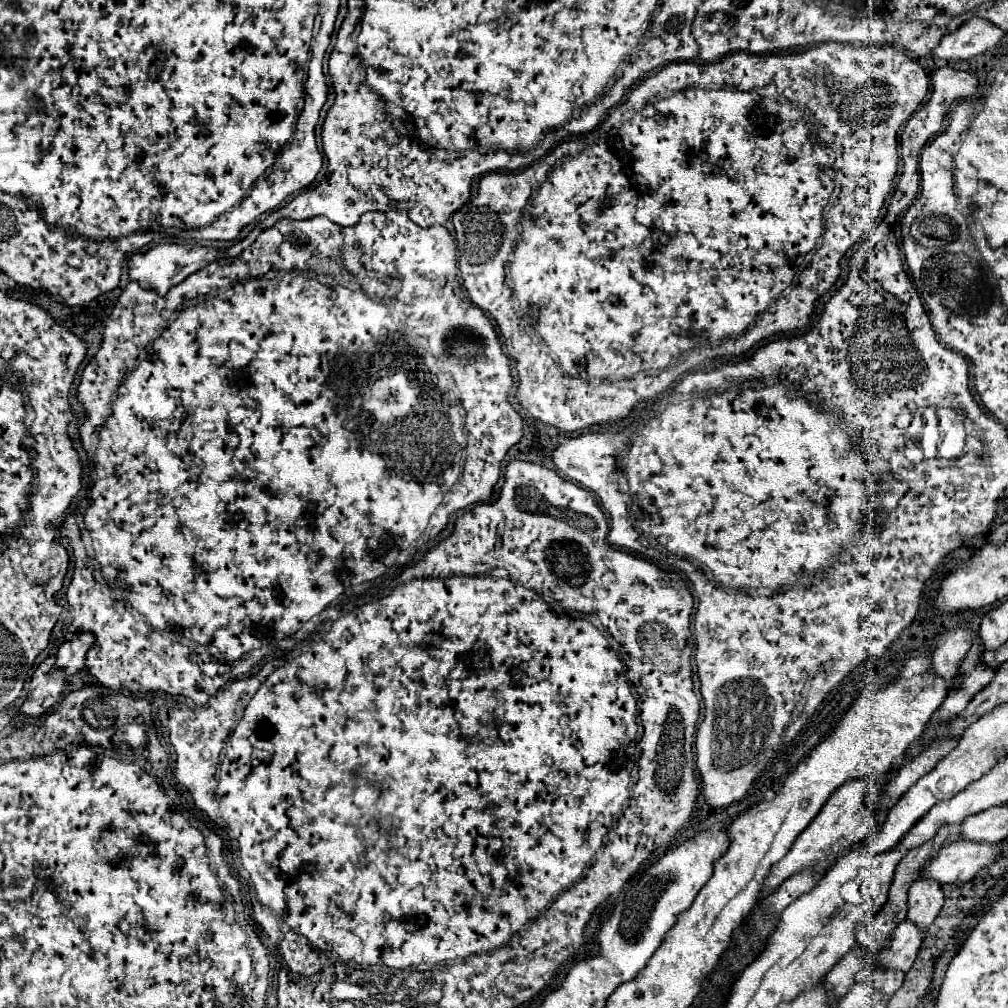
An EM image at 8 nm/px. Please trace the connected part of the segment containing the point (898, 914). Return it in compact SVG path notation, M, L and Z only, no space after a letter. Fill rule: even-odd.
M942 826L940 832L930 842L926 842L926 844L922 844L922 846L918 846L918 848L914 848L906 854L906 858L896 866L896 874L894 874L889 889L888 902L884 904L882 910L876 916L872 916L868 920L862 920L858 924L858 928L856 928L858 930L858 944L856 946L864 948L866 952L876 952L876 950L884 948L884 944L888 944L888 936L892 936L892 928L896 928L896 924L900 924L900 920L904 920L904 916L907 915L907 894L910 884L916 880L916 868L920 868L920 864L924 864L924 860L928 860L928 856L936 856L936 852L944 846L946 838L948 838L948 826Z

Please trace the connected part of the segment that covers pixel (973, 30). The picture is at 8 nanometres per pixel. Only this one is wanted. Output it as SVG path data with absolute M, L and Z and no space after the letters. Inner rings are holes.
M972 18L962 24L956 32L946 34L934 50L934 56L944 60L964 60L974 58L990 48L994 48L1004 30L984 18Z

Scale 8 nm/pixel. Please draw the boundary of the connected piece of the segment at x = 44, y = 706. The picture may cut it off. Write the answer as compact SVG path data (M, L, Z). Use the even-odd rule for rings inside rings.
M48 656L42 660L42 664L36 668L30 680L28 696L20 706L20 712L24 716L40 718L44 712L48 712L58 700L66 686L66 676L62 670L54 670L54 658Z

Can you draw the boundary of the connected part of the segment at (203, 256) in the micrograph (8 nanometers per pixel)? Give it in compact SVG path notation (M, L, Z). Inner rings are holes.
M164 244L148 250L146 254L134 254L128 262L128 276L130 280L138 282L146 290L156 290L164 296L172 286L186 280L190 274L202 270L212 262L212 248L200 244Z

